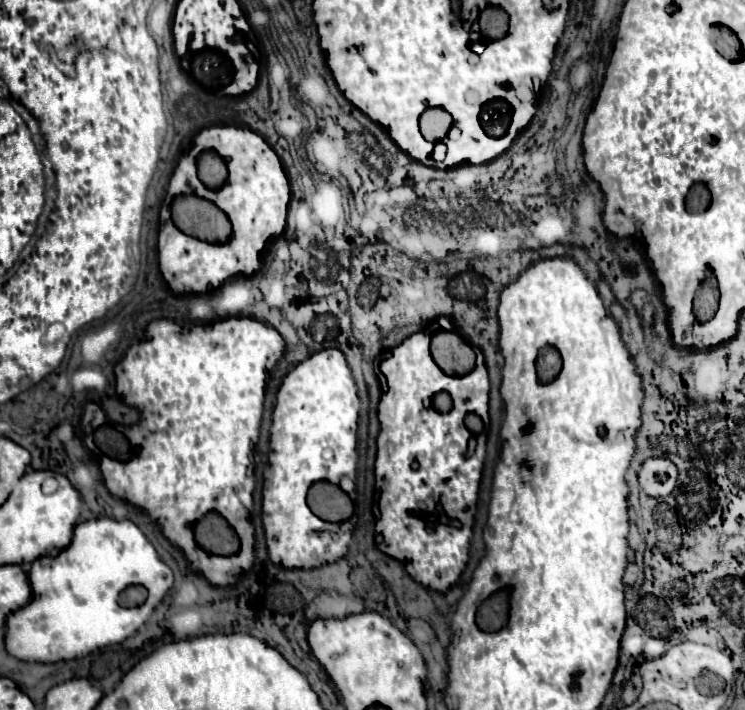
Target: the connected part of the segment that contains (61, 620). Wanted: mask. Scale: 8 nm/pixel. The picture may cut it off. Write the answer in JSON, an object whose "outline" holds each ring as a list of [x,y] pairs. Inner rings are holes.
{"outline":[[[109,517],[79,523],[75,527],[75,539],[71,541],[71,547],[63,549],[57,557],[37,559],[31,565],[29,579],[33,596],[27,605],[8,616],[5,645],[13,657],[39,663],[85,657],[95,649],[125,641],[151,617],[151,611],[173,587],[173,571],[165,561],[161,561],[153,543],[143,535],[143,531],[129,519],[115,521]],[[129,585],[143,585],[149,591],[147,601],[137,609],[125,609],[117,603],[119,593]]]}

